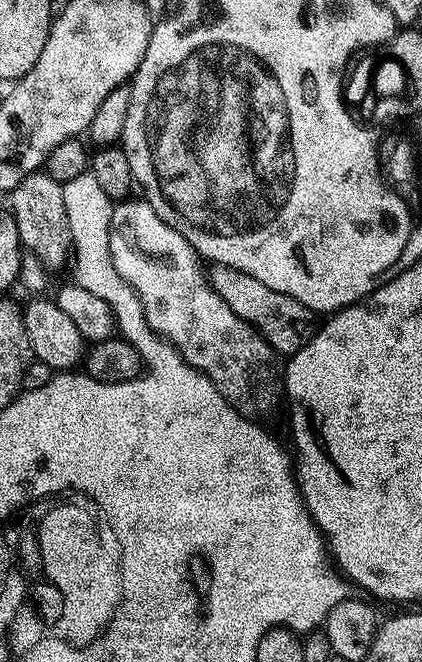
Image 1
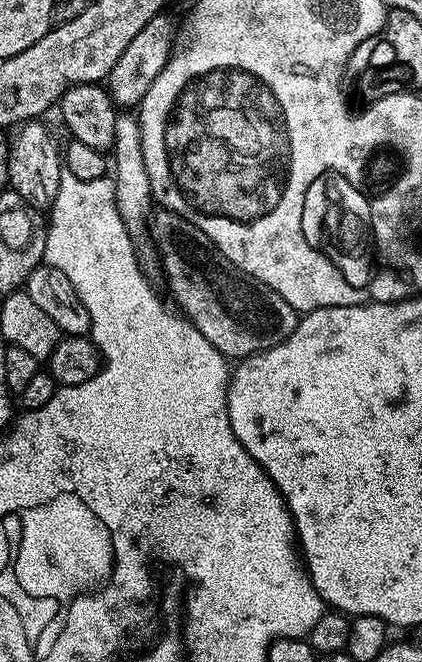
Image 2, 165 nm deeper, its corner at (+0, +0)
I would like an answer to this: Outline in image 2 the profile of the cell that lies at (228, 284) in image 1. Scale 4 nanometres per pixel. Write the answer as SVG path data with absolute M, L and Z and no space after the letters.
M156 210L150 216L150 232L151 228L164 280L176 299L175 307L200 331L202 338L214 346L214 350L239 362L290 338L298 319L290 302L227 263L224 255L202 230L198 230L198 226L194 226L194 222L186 222L186 218L176 212Z

